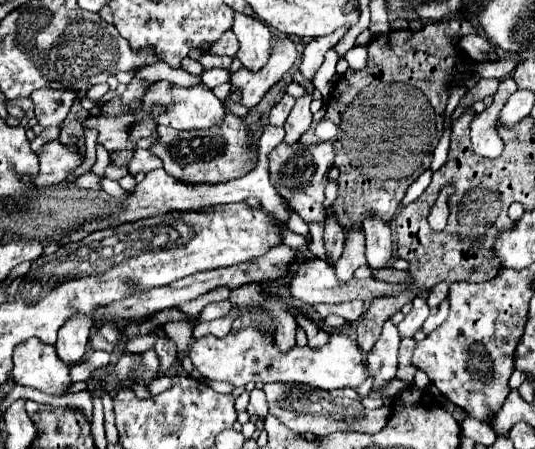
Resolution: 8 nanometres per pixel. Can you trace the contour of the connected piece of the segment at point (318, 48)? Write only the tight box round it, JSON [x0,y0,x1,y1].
[299,28,347,80]

